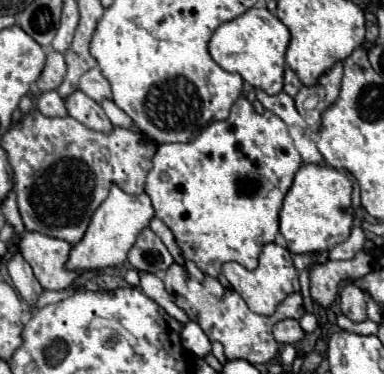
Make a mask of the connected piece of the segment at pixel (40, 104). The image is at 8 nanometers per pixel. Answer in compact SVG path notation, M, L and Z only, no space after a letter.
M47 91L41 93L41 97L37 99L37 109L45 115L45 117L67 117L67 107L65 101L59 97L57 91Z

